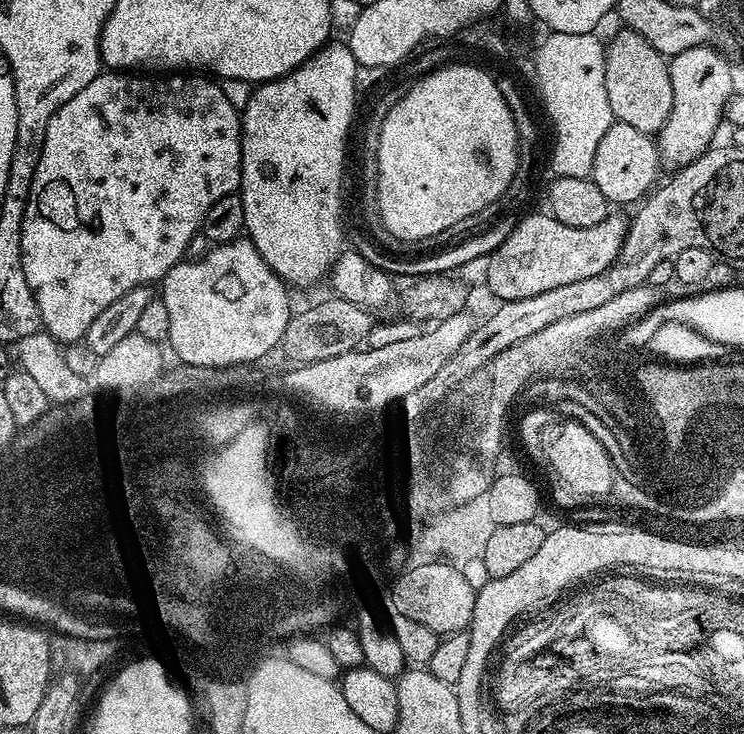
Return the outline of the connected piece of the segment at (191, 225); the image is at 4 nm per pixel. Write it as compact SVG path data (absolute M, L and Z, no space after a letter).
M104 70L99 76L94 78L94 82L90 82L90 86L82 86L82 90L78 90L78 94L74 94L74 98L70 98L70 102L63 104L60 109L50 118L50 126L46 126L46 138L42 146L42 154L38 158L38 170L34 170L34 182L30 186L30 198L26 202L26 210L24 211L24 221L22 222L22 270L26 274L26 282L30 286L30 290L36 299L38 306L38 314L40 315L40 323L43 331L47 332L57 342L64 346L72 346L77 342L83 341L86 330L90 330L90 322L94 322L94 318L98 318L98 314L102 314L102 310L106 310L106 306L110 306L110 302L114 302L114 298L122 298L122 294L126 294L130 290L134 290L143 284L152 286L163 281L165 274L171 270L174 265L185 259L188 247L192 244L192 239L198 236L204 223L204 215L206 210L210 210L210 206L214 202L218 202L218 198L226 198L233 195L240 186L240 122L241 113L234 106L230 106L230 102L226 99L226 94L222 94L219 83L215 79L209 78L204 74L133 74L128 70Z

